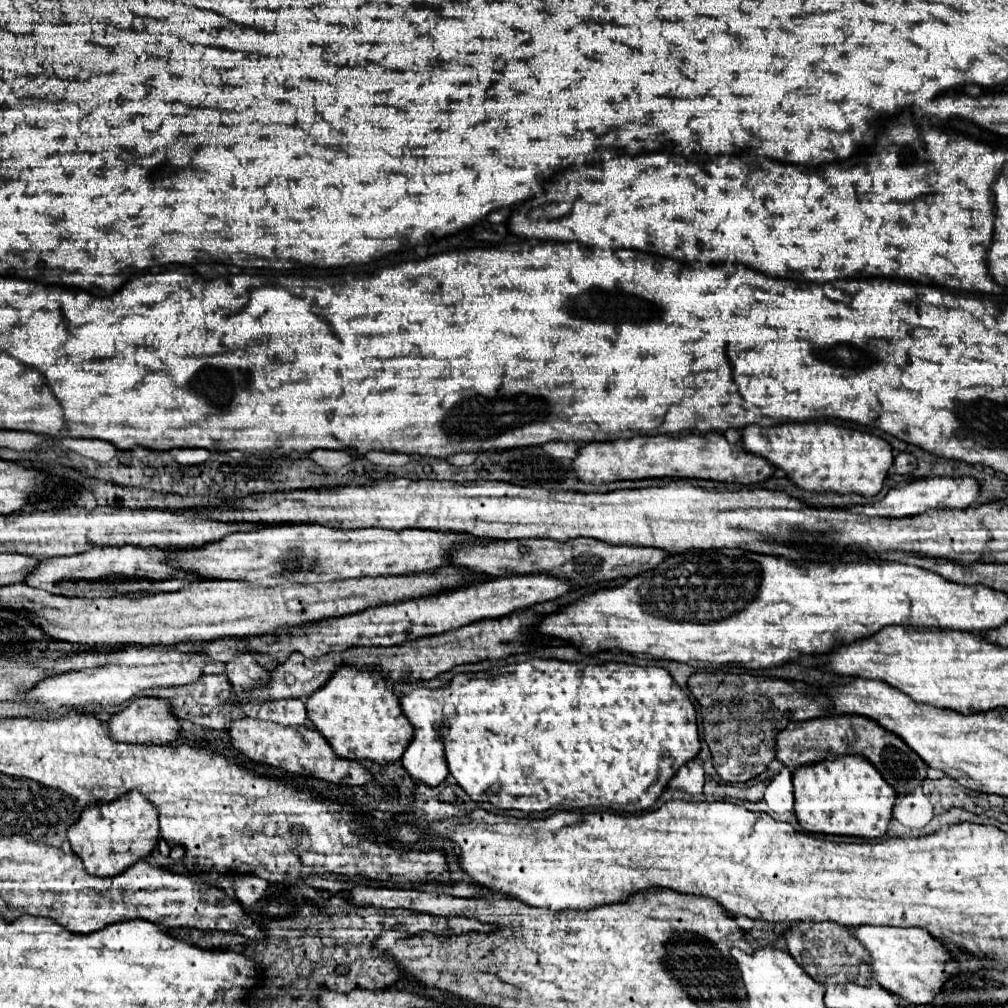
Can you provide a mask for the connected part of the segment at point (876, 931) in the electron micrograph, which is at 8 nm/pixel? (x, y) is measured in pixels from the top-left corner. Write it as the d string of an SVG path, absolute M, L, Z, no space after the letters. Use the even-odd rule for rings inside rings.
M851 927L849 929L871 953L871 971L875 981L887 991L903 997L911 1005L931 1005L953 971L945 967L953 961L951 951L925 929L901 927Z

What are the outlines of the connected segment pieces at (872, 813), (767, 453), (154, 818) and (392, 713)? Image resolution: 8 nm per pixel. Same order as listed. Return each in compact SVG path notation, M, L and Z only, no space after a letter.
M843 755L793 771L795 815L805 833L881 839L887 833L895 791L879 771L859 755Z
M827 421L785 422L769 428L751 425L743 429L743 445L749 453L761 455L777 469L783 469L795 485L807 491L875 497L893 465L893 449L885 439Z
M141 793L121 795L111 803L89 805L67 831L71 849L81 857L85 869L97 877L115 877L133 863L151 855L159 841L159 811Z
M339 667L325 687L305 699L305 707L315 729L329 741L333 751L345 759L395 763L413 739L413 727L403 715L397 695L387 687L377 671Z

